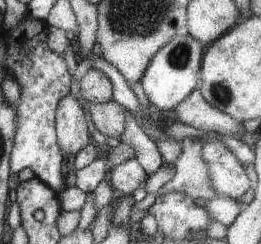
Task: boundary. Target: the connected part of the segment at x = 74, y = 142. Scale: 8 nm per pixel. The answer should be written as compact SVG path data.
M70 94L64 95L58 101L54 130L63 156L68 153L77 153L87 142L91 141L81 106L81 101L74 99Z

